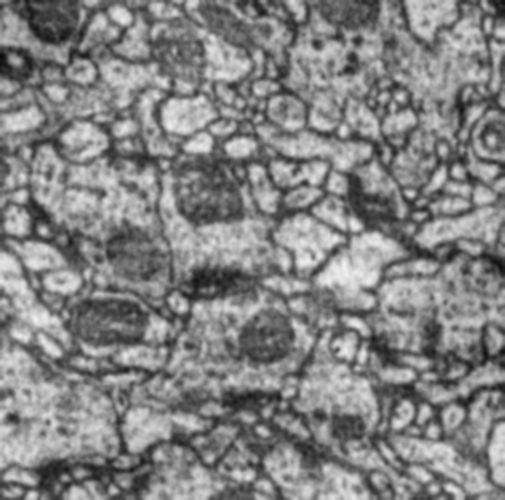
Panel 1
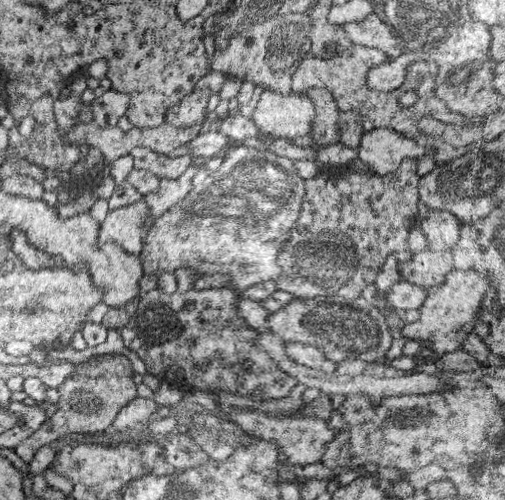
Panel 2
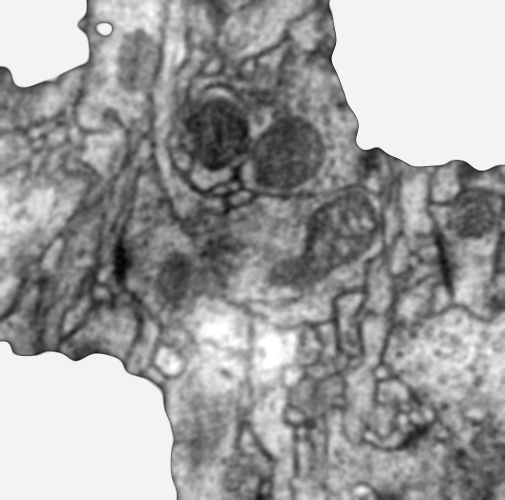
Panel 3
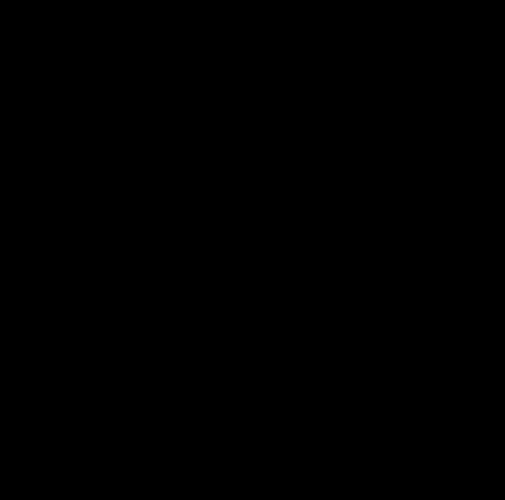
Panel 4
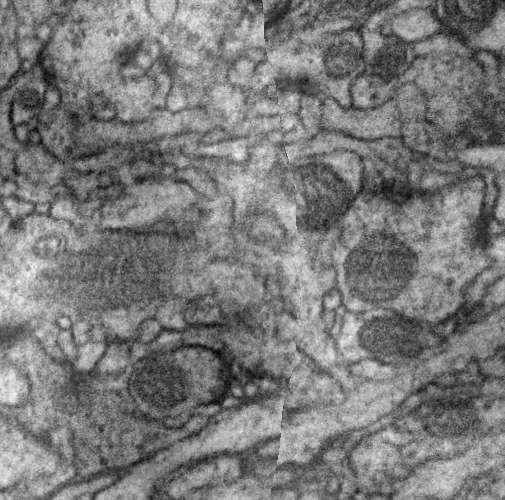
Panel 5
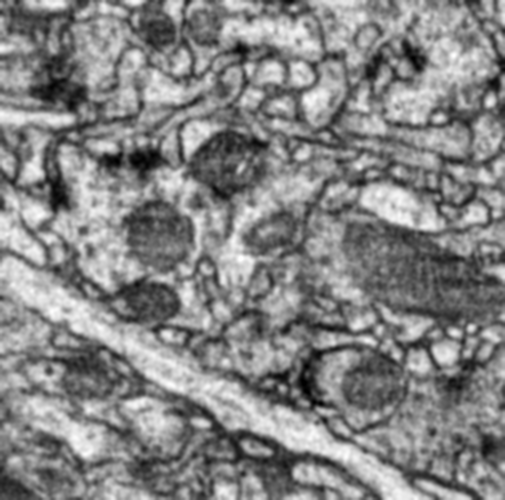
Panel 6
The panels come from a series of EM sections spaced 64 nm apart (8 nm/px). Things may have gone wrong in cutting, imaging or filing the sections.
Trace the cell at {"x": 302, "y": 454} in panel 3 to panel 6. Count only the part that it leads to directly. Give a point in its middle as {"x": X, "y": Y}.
{"x": 454, "y": 194}

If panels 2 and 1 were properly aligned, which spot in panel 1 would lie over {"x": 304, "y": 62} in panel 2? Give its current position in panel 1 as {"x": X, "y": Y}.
{"x": 157, "y": 67}

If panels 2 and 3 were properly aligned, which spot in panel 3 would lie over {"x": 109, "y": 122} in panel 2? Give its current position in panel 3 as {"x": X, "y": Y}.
{"x": 380, "y": 390}

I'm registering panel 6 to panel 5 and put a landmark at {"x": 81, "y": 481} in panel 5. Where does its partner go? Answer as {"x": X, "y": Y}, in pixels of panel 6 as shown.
{"x": 450, "y": 486}

